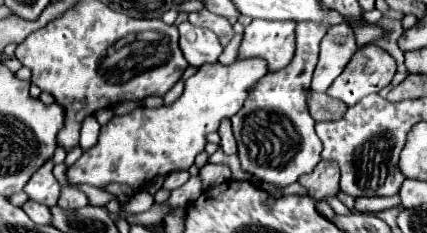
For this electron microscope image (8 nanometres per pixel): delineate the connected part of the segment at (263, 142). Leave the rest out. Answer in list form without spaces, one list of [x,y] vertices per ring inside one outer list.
[[[302,21],[296,25],[296,53],[294,59],[280,71],[268,73],[252,91],[250,101],[232,117],[234,137],[238,141],[238,157],[242,169],[256,179],[286,187],[300,175],[310,173],[322,161],[322,141],[314,131],[314,119],[306,107],[310,79],[318,63],[318,45],[324,37],[324,25]]]

